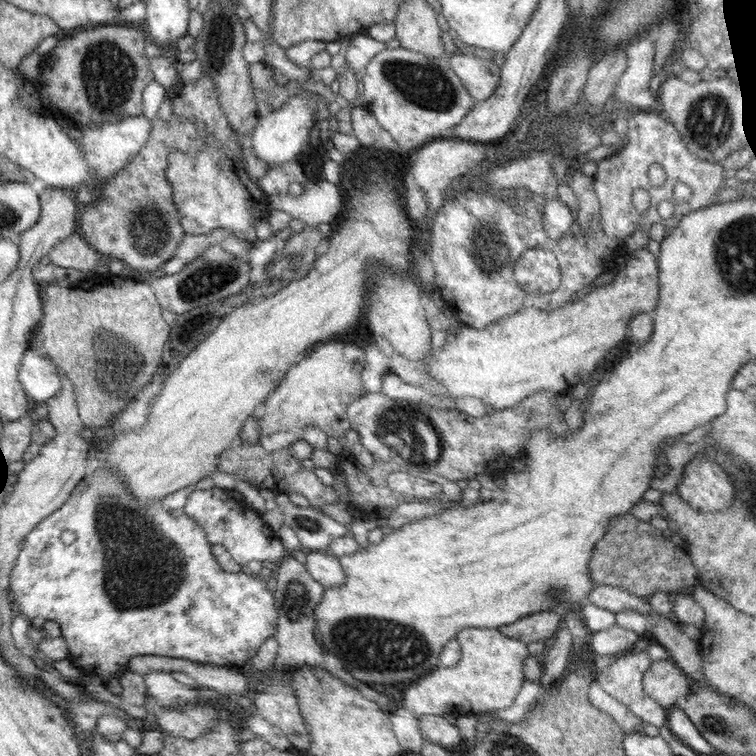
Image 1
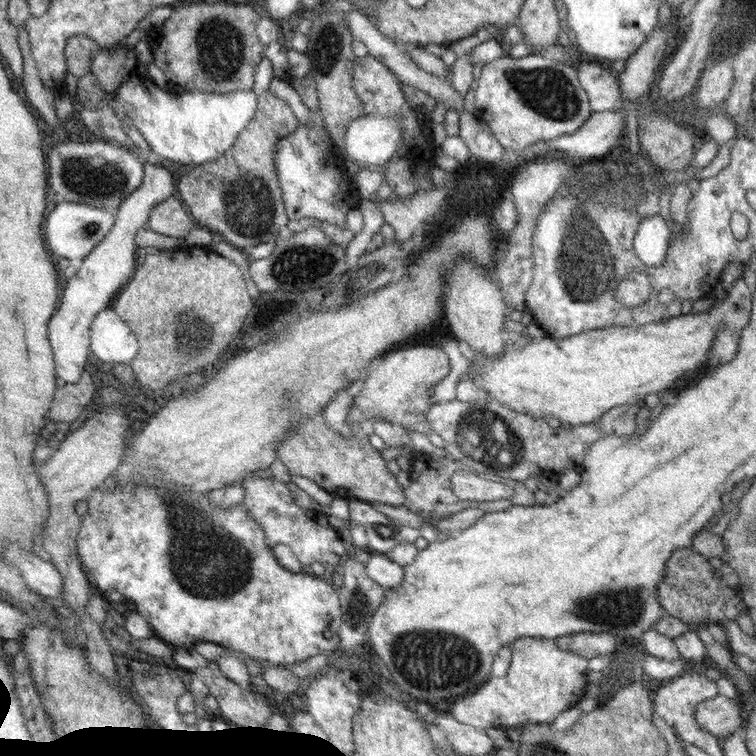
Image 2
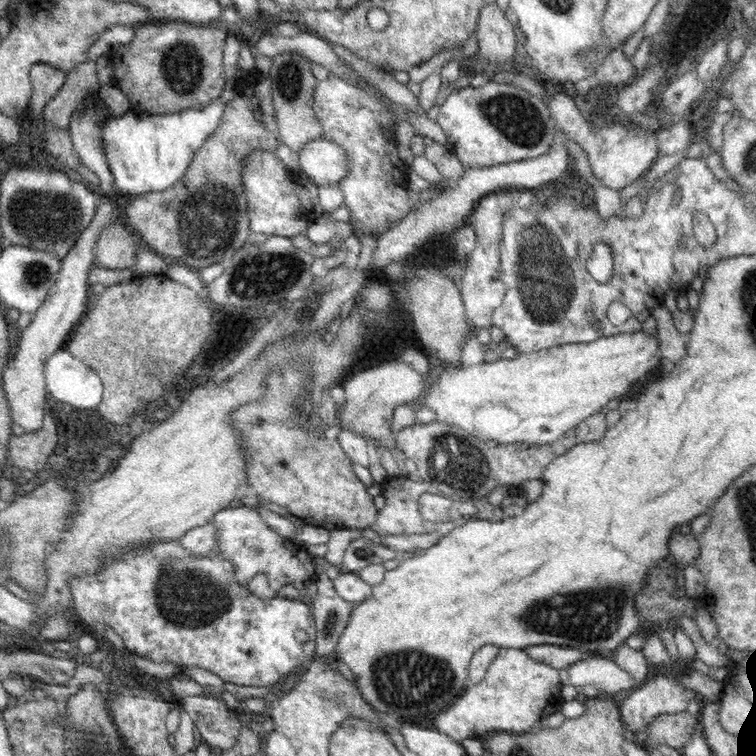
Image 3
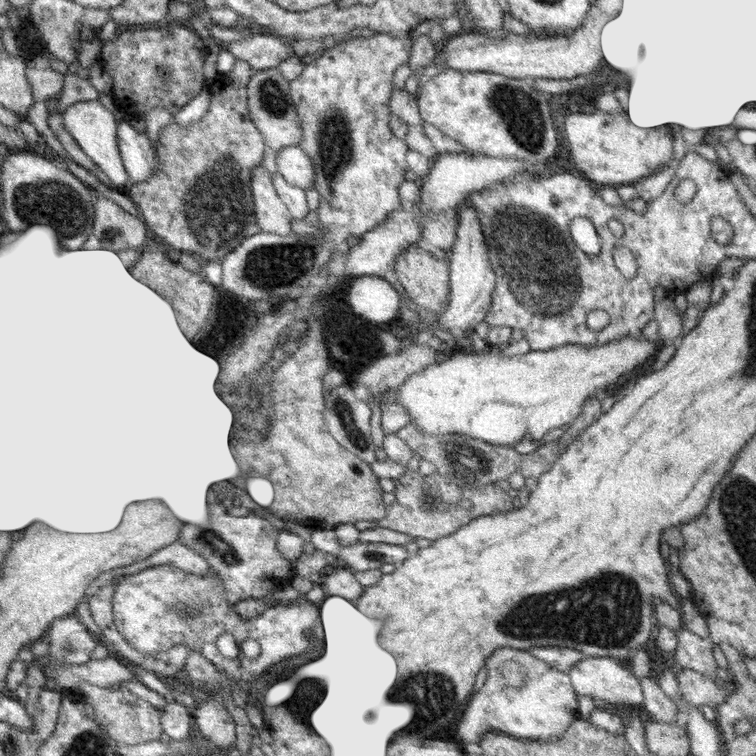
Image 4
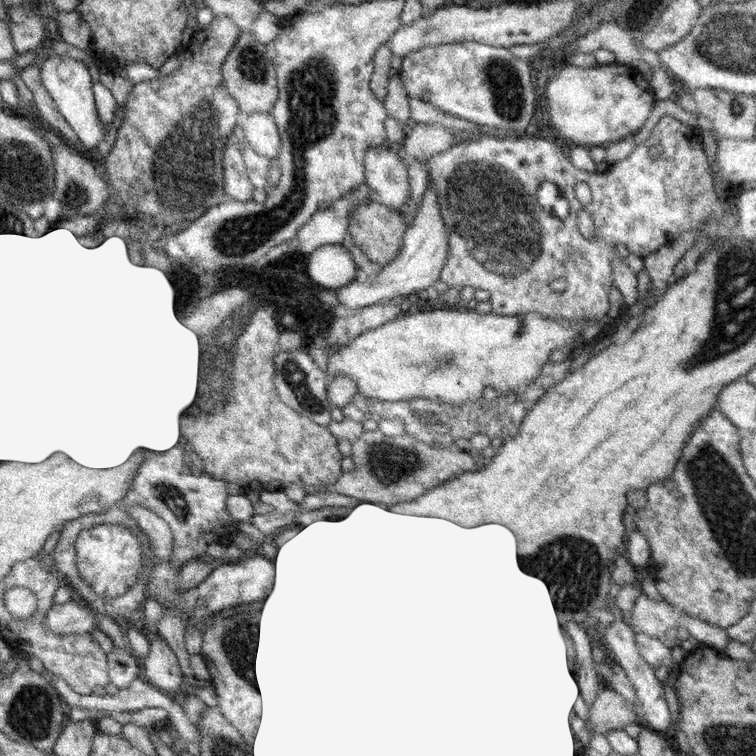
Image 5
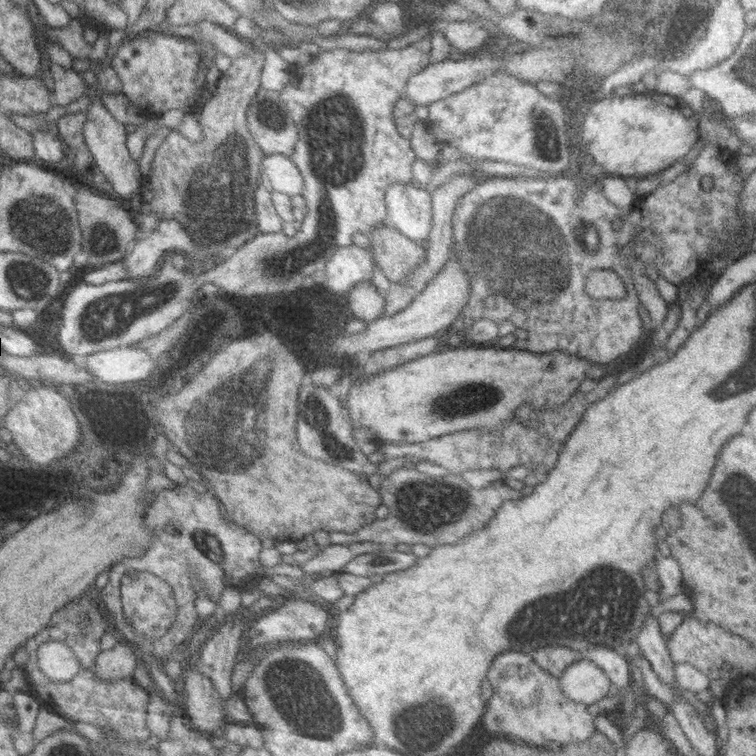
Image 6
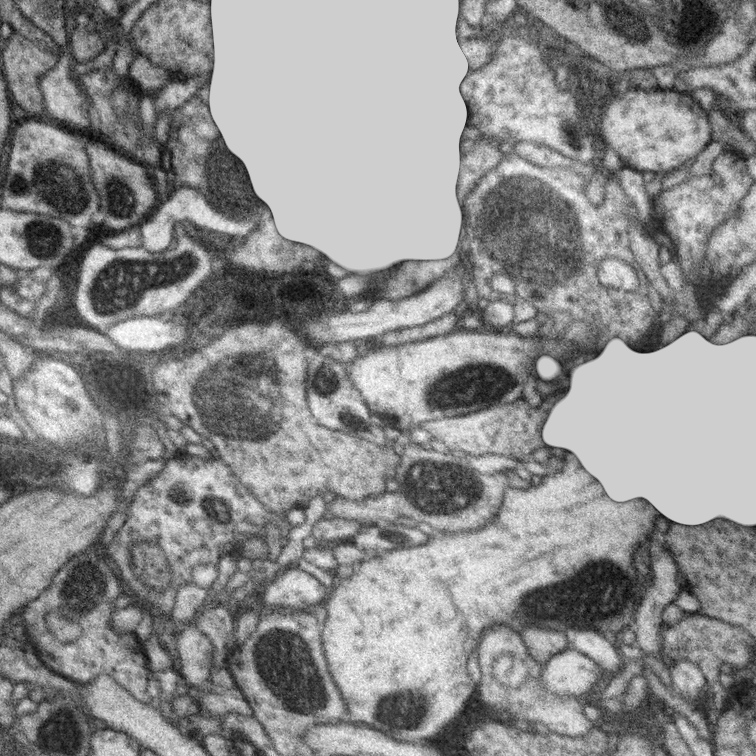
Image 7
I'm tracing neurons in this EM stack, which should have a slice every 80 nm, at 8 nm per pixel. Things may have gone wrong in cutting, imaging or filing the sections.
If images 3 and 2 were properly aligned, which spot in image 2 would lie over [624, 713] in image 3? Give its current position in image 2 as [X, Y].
[659, 703]

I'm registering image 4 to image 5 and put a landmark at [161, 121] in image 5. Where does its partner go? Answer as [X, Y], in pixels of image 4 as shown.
[188, 159]

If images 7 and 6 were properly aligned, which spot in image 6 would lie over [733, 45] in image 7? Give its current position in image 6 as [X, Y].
[718, 45]

